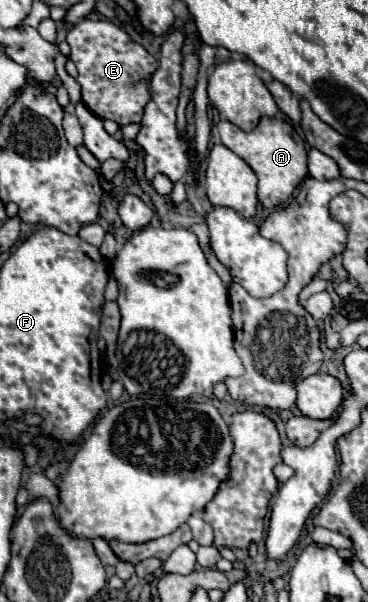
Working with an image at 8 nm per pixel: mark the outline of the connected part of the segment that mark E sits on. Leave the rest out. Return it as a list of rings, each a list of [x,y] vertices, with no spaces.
[[[83,19],[67,33],[67,43],[71,47],[69,59],[75,63],[81,85],[83,103],[101,119],[111,119],[115,123],[129,125],[141,121],[141,111],[149,101],[149,91],[145,91],[145,79],[157,69],[157,59],[139,43],[135,43],[123,27],[109,19]]]

